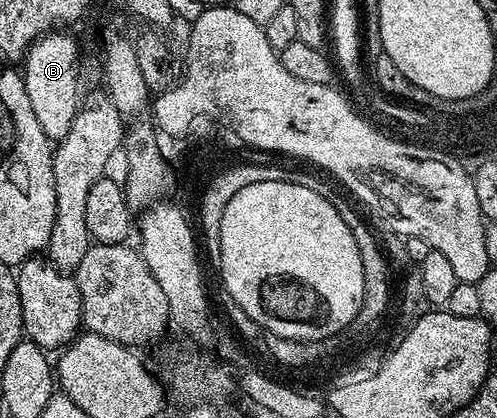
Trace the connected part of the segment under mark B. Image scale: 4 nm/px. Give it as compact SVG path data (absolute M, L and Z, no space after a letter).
M51 33L49 35L43 35L41 39L36 40L34 44L30 46L30 50L26 52L24 56L24 64L26 63L26 71L24 67L24 74L22 80L26 86L26 92L28 93L28 101L32 105L32 109L36 113L36 121L40 121L40 129L44 129L44 133L51 141L57 141L68 137L68 129L72 129L72 121L78 115L80 110L80 102L78 103L78 43L70 35L58 35L62 33Z

